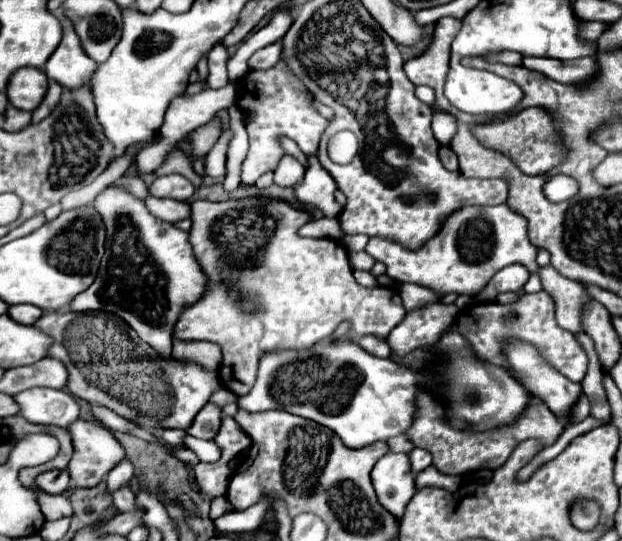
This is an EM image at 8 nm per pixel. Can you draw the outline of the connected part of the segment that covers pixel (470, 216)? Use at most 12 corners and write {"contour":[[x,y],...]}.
{"contour":[[466,205],[408,249],[370,237],[386,275],[474,297],[506,265],[538,271],[526,219]]}

